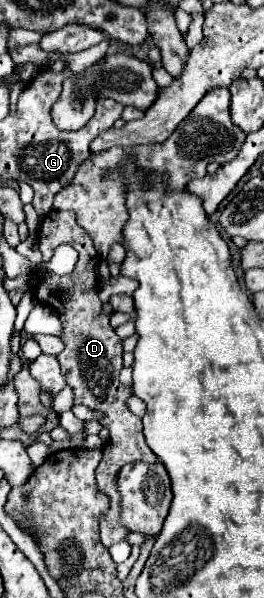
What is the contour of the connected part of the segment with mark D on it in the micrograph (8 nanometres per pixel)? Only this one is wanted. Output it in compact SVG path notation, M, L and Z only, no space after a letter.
M50 211L48 215L44 215L44 219L42 219L42 223L40 223L40 235L38 235L38 239L40 239L40 251L42 251L42 255L44 255L46 261L50 261L54 249L56 249L58 245L62 245L62 243L68 243L68 245L72 245L72 247L78 251L76 267L74 267L74 271L72 271L68 277L56 277L56 275L52 275L52 273L36 273L36 277L38 277L36 299L42 301L42 303L50 303L50 305L58 311L58 317L60 317L60 321L62 321L62 325L64 325L62 341L64 341L66 347L64 347L64 351L58 355L58 363L60 363L60 367L62 367L62 375L64 375L68 387L72 387L72 391L74 391L74 403L76 403L76 405L82 403L82 405L88 405L90 409L98 409L98 411L104 411L104 413L106 413L106 417L100 419L100 423L102 423L104 427L108 427L110 439L108 439L108 443L106 443L104 449L102 449L102 461L100 461L96 469L95 479L98 481L98 489L104 491L104 493L110 497L110 505L112 505L112 507L110 507L108 515L104 517L104 521L100 523L100 527L102 527L102 529L100 529L100 541L102 541L106 547L112 547L114 543L126 539L126 535L130 533L130 531L118 521L120 501L122 501L122 495L120 495L118 489L116 489L118 471L120 471L122 465L126 465L126 463L134 463L134 461L156 463L158 459L156 459L156 455L150 451L150 447L148 447L146 441L144 441L144 435L142 435L142 419L138 419L138 417L126 407L126 399L132 395L132 389L130 389L130 387L124 387L124 385L120 383L118 377L110 377L110 379L104 377L104 381L102 381L102 371L120 371L120 369L122 369L122 341L120 341L120 337L114 333L114 329L110 327L108 315L100 315L100 313L98 313L98 309L102 307L102 301L100 301L100 297L98 297L98 281L96 281L96 273L94 273L94 271L96 271L94 263L98 263L98 253L96 253L96 249L94 249L94 245L92 245L90 235L76 223L76 213L70 213L70 211Z

